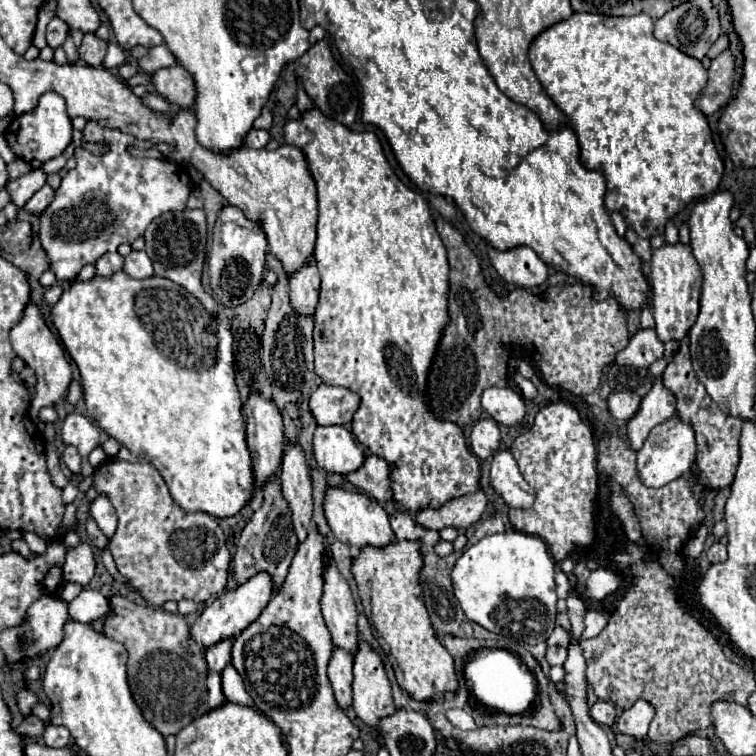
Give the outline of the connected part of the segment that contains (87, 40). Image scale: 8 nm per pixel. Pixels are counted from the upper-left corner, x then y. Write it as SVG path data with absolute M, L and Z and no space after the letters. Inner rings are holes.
M86 33L84 39L82 39L82 45L78 49L78 57L80 61L84 61L86 65L92 65L92 67L102 67L102 61L106 57L106 49L108 49L108 43L98 39L96 35L92 33Z

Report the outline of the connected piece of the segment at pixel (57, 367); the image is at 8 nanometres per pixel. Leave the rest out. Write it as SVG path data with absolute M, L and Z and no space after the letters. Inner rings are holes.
M28 305L24 309L24 317L22 321L12 329L10 333L10 341L12 341L12 349L16 351L16 355L20 359L24 359L24 363L34 369L36 373L36 385L34 385L34 395L32 395L32 403L30 403L30 418L35 423L38 422L38 415L42 407L56 407L64 401L64 397L68 395L68 387L72 383L72 367L64 357L62 347L58 345L56 337L52 335L52 331L46 327L40 311L36 305Z

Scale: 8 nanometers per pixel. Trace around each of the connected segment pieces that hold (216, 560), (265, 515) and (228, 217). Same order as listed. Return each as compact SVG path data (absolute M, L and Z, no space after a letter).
M118 457L106 459L94 473L94 487L98 493L108 495L112 501L118 527L110 539L110 551L114 555L118 573L124 575L140 593L140 597L156 607L162 607L166 601L192 599L196 603L208 601L212 595L222 595L228 571L230 571L230 553L226 549L226 537L214 517L206 513L188 513L184 511L170 495L160 473L148 463L128 463Z
M278 479L268 483L262 489L262 493L264 493L262 507L252 515L250 523L244 527L244 531L238 539L236 555L232 559L232 575L234 575L236 587L240 587L248 579L252 579L256 573L268 573L272 577L272 585L274 585L272 593L276 595L284 585L292 557L296 555L296 549L298 549L298 541L296 541L296 535L292 529L292 517L288 513L288 503L284 501L284 497L280 497Z
M236 207L222 209L214 225L214 241L208 255L208 277L214 299L224 307L238 307L246 303L262 283L266 251L268 241L256 223L248 221Z

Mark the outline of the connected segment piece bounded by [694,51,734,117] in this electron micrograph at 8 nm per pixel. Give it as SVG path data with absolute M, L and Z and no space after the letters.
M724 51L716 59L712 59L712 65L708 69L708 83L698 95L694 107L702 111L706 117L710 117L724 105L728 105L732 97L732 77L734 77L734 59L730 51Z

